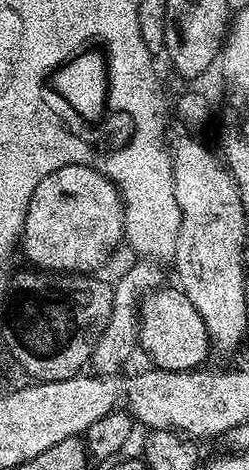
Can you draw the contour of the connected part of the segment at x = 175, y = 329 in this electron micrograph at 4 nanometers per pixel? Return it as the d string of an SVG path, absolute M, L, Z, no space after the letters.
M163 285L157 291L147 291L141 296L136 311L140 320L138 341L141 350L151 359L153 366L160 371L193 371L212 355L210 334L204 325L196 305L177 286Z

